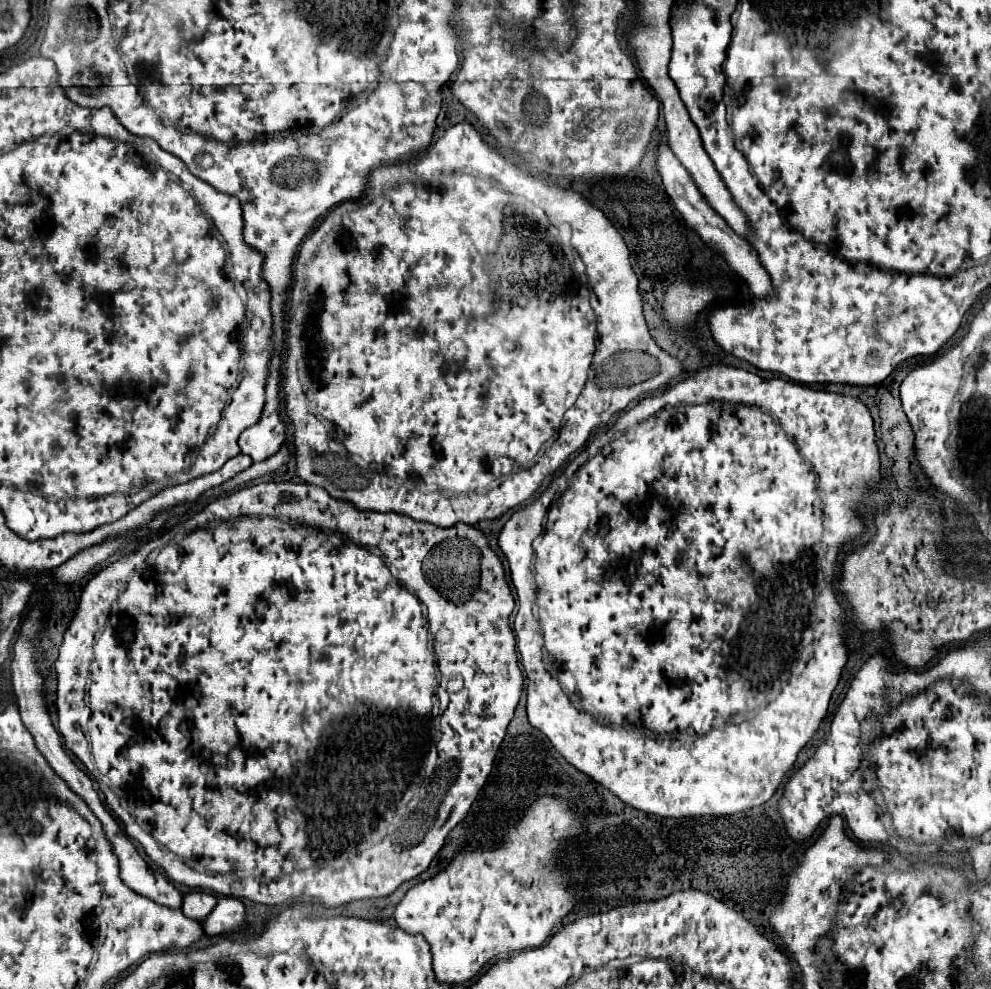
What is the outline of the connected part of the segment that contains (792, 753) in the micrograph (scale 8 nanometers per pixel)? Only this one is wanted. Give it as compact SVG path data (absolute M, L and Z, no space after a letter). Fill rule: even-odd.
M717 365L717 367L701 369L693 377L673 385L669 391L665 391L657 397L649 397L649 399L641 401L637 407L633 407L631 411L623 412L615 422L615 431L623 433L623 435L619 439L611 441L607 447L604 447L607 444L606 432L597 432L587 444L586 449L572 457L567 469L563 471L563 475L567 477L567 481L571 477L575 477L575 479L569 481L569 489L565 493L563 493L563 487L559 487L559 477L553 479L553 483L547 487L547 491L537 501L519 509L517 513L513 513L513 517L505 523L505 527L499 535L499 547L509 561L511 579L515 583L517 597L519 597L519 611L517 611L517 617L513 621L513 631L515 631L515 639L517 639L517 649L521 653L521 663L523 663L523 669L527 675L527 717L529 717L529 723L533 727L537 727L541 733L545 733L549 737L549 741L553 743L553 747L573 767L591 775L597 783L601 783L603 787L613 791L625 803L629 803L629 805L633 805L645 813L653 813L653 815L661 815L661 817L709 817L733 815L739 811L751 809L751 807L759 807L773 797L777 787L783 783L787 771L795 765L797 753L817 733L823 717L827 715L833 687L837 685L841 669L847 661L847 649L845 649L843 639L841 639L843 609L837 603L835 593L831 591L831 579L835 575L835 565L831 567L831 559L835 559L839 547L847 539L853 539L865 531L861 519L857 517L857 503L861 501L861 497L865 493L871 491L871 487L881 477L879 475L879 451L875 445L875 431L873 431L871 413L861 401L847 397L847 395L813 391L807 385L795 383L788 379L761 379L759 375L745 369ZM785 561L795 563L795 575L791 575L791 563L787 563L787 567L783 567L783 571L779 571L779 575L771 575L775 565L781 565ZM753 576L761 579L766 576L773 577L773 593L769 591L769 583L763 581L763 585L765 585L763 587L763 599L761 599L763 607L759 607L759 611L751 611L751 607L755 607L755 603L759 603L759 593L757 593L759 585L755 585ZM535 603L539 605L539 623L537 623L537 619L533 619L533 605ZM747 611L751 611L751 623L747 623L747 639L743 639L743 619L747 619ZM543 639L545 639L545 651L551 655L551 663L547 663L549 671L545 669L545 663L543 663Z

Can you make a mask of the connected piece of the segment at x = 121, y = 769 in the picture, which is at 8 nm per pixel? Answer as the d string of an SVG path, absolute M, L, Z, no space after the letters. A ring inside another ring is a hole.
M259 483L259 485L251 485L251 487L243 487L227 497L219 497L211 503L207 503L203 509L199 509L197 513L193 513L191 517L187 517L185 521L179 521L177 525L169 527L169 533L163 533L163 535L155 535L147 541L141 541L137 551L133 551L131 555L127 557L121 557L119 561L113 561L111 565L103 567L85 587L83 595L81 595L81 601L79 601L79 609L69 625L69 629L65 631L65 639L61 643L61 649L59 649L59 659L55 663L55 669L57 669L57 679L59 679L59 685L57 685L57 713L59 713L59 731L65 739L65 747L89 769L91 775L95 775L95 781L99 785L99 789L105 793L105 799L107 803L111 805L113 813L119 817L119 821L123 823L125 827L125 833L139 841L143 851L167 873L167 877L175 883L181 883L181 885L187 885L187 887L193 887L193 889L201 889L201 891L209 891L213 895L225 895L225 897L237 897L237 899L249 899L249 901L255 901L255 903L263 903L263 905L269 905L269 907L275 907L275 905L295 905L295 903L319 903L323 907L341 907L341 905L347 905L351 901L361 901L361 899L375 899L375 897L387 897L391 895L401 883L409 881L409 879L415 879L417 875L421 875L423 871L427 871L427 867L431 865L431 861L435 859L435 855L439 853L439 849L443 847L445 843L445 837L447 833L467 815L467 811L471 809L473 801L477 799L481 787L485 785L491 769L493 769L493 761L495 761L495 755L497 755L497 749L507 733L507 725L509 721L513 719L513 711L519 703L519 695L521 695L521 687L523 687L523 675L517 667L517 655L515 655L515 639L513 639L513 633L509 629L509 617L513 613L513 607L515 607L515 599L513 599L513 593L507 585L507 577L505 577L505 569L503 569L503 563L501 559L497 557L497 553L491 549L489 545L489 539L485 537L485 533L477 527L471 527L471 525L465 525L465 523L457 523L449 529L443 529L443 527L437 527L437 525L431 525L431 523L423 523L423 521L415 521L411 517L403 517L399 513L393 513L393 511L387 511L387 513L375 513L375 511L359 511L355 509L351 503L343 503L339 499L333 499L329 497L329 493L325 489L319 489L319 487L313 487L313 485L307 485L307 483ZM367 547L379 547L383 557L387 559L387 565L385 560L381 559L381 555L377 551L367 551ZM429 617L429 623L431 623L431 637L433 637L433 645L435 645L435 653L439 657L439 670L435 667L435 655L433 655L433 649L429 647L429 631L427 631L427 619ZM441 671L441 675L447 679L449 675L461 675L463 677L463 689L457 691L457 693L451 693L451 701L449 701L449 707L447 711L443 713L443 719L441 719L441 731L443 731L443 737L437 745L439 749L439 757L437 757L437 767L433 771L433 775L421 785L419 791L425 791L425 787L431 787L431 801L429 801L429 819L409 819L409 805L405 803L405 795L409 791L395 791L397 789L411 789L417 775L409 775L409 781L403 783L403 779L395 779L395 763L399 765L405 765L409 763L411 755L409 751L401 751L399 753L399 759L391 759L391 729L407 729L407 725L413 723L413 719L421 719L421 717L437 717L439 715L439 697L437 697L437 673ZM87 695L89 695L89 707L91 707L91 717L89 717L89 741L87 737L83 735L81 727L79 727L79 717L81 717L81 711L85 709L85 701L87 701ZM307 785L307 813L303 811L303 803L301 803L301 787ZM123 791L127 791L127 799L133 799L133 807L127 805L121 805L123 799L119 799L119 795L123 795ZM313 821L313 849L311 849L311 831L309 831L309 823Z

